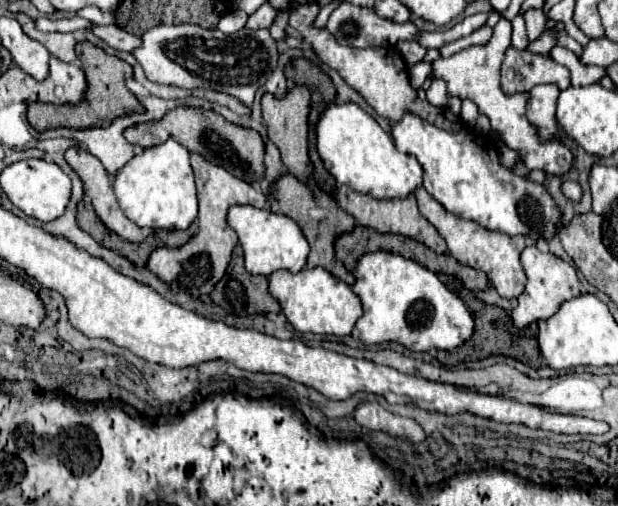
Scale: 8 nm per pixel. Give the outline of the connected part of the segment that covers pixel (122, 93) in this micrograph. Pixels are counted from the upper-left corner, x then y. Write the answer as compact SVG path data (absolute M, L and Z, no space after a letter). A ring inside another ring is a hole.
M80 43L76 47L80 53L80 63L84 67L88 79L88 91L82 103L78 105L46 105L46 103L30 103L28 105L28 123L36 131L56 129L56 127L72 127L72 129L88 129L90 125L106 125L106 121L114 121L114 117L122 117L126 113L140 113L144 107L140 101L128 91L126 79L132 77L132 67L112 55L106 55L102 49Z

